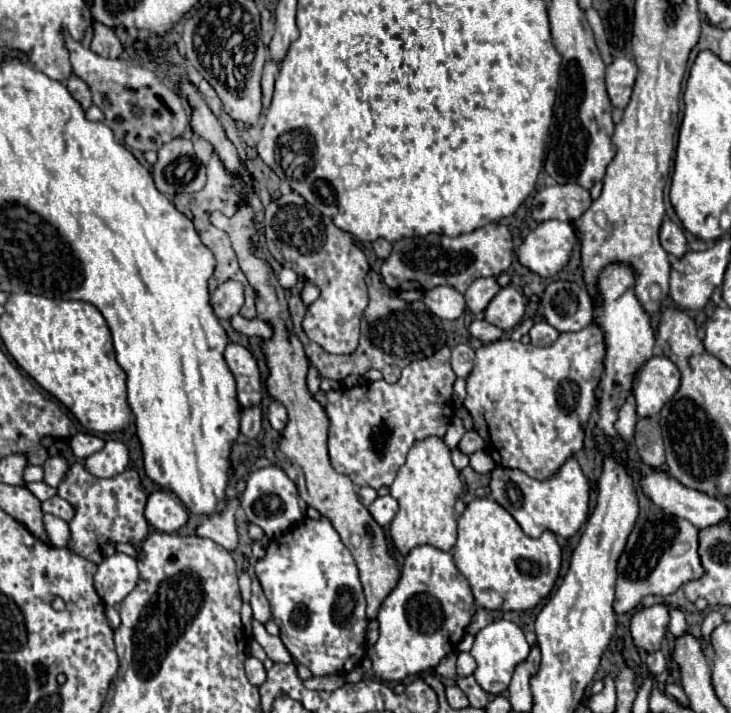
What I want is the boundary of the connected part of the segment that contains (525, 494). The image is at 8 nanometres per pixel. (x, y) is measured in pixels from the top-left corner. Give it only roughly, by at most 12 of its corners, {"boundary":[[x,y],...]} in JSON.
{"boundary":[[576,458],[546,482],[494,468],[492,498],[526,536],[572,538],[590,484]]}

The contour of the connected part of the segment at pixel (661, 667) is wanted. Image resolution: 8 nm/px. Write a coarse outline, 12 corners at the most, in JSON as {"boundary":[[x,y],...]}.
{"boundary":[[662,650],[652,652],[646,664],[652,674],[666,670],[666,656]]}

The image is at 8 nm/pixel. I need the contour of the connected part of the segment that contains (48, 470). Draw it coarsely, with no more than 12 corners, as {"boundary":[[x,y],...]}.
{"boundary":[[64,456],[44,462],[44,482],[56,488],[64,478],[68,462]]}

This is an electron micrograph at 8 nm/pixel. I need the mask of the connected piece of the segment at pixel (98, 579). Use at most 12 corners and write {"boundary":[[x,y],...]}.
{"boundary":[[128,554],[102,560],[94,574],[98,596],[120,604],[138,582]]}

